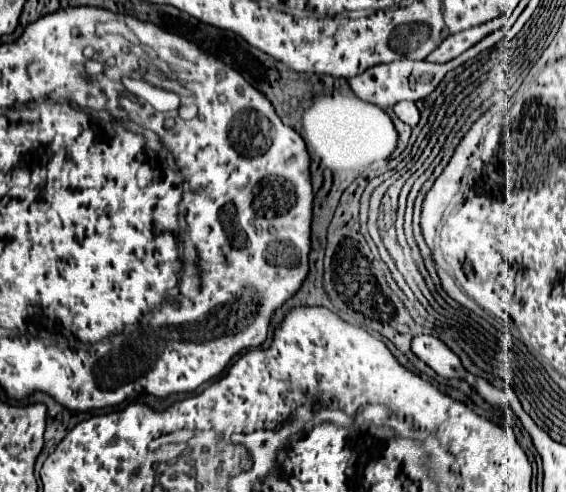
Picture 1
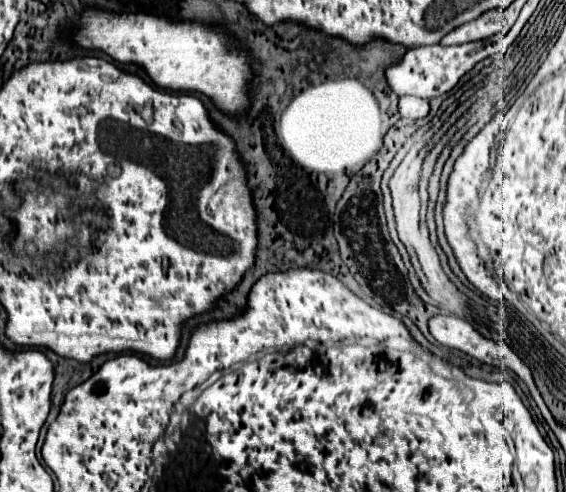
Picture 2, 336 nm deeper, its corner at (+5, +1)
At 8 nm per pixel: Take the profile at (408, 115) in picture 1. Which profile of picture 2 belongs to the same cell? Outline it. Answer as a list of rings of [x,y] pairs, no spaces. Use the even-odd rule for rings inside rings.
[[[400,96],[400,114],[402,118],[424,118],[430,112],[430,104],[424,98],[416,98],[416,96]]]

